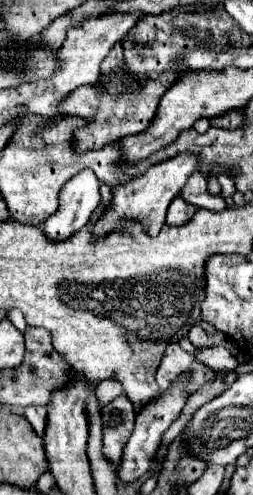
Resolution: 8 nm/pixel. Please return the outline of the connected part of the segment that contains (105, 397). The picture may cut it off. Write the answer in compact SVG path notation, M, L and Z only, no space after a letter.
M104 380L96 386L96 398L98 398L98 404L100 404L100 410L104 406L108 406L112 400L116 400L116 396L122 394L122 386L120 382L116 380Z

